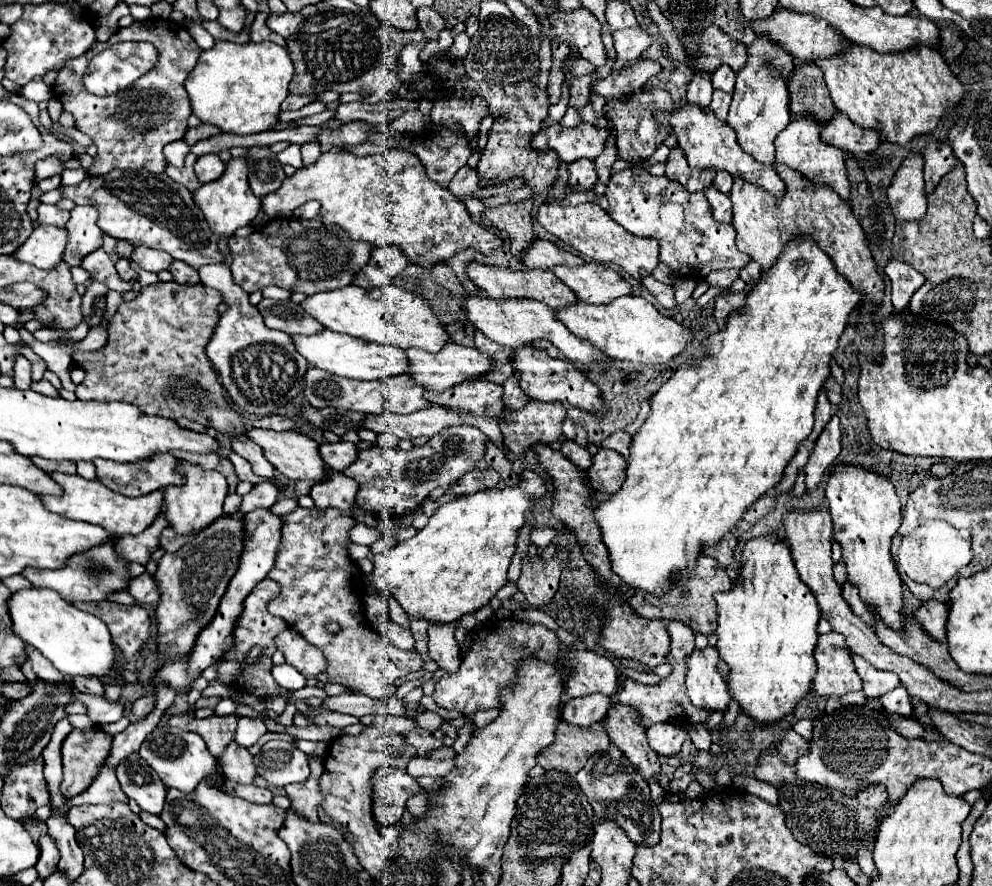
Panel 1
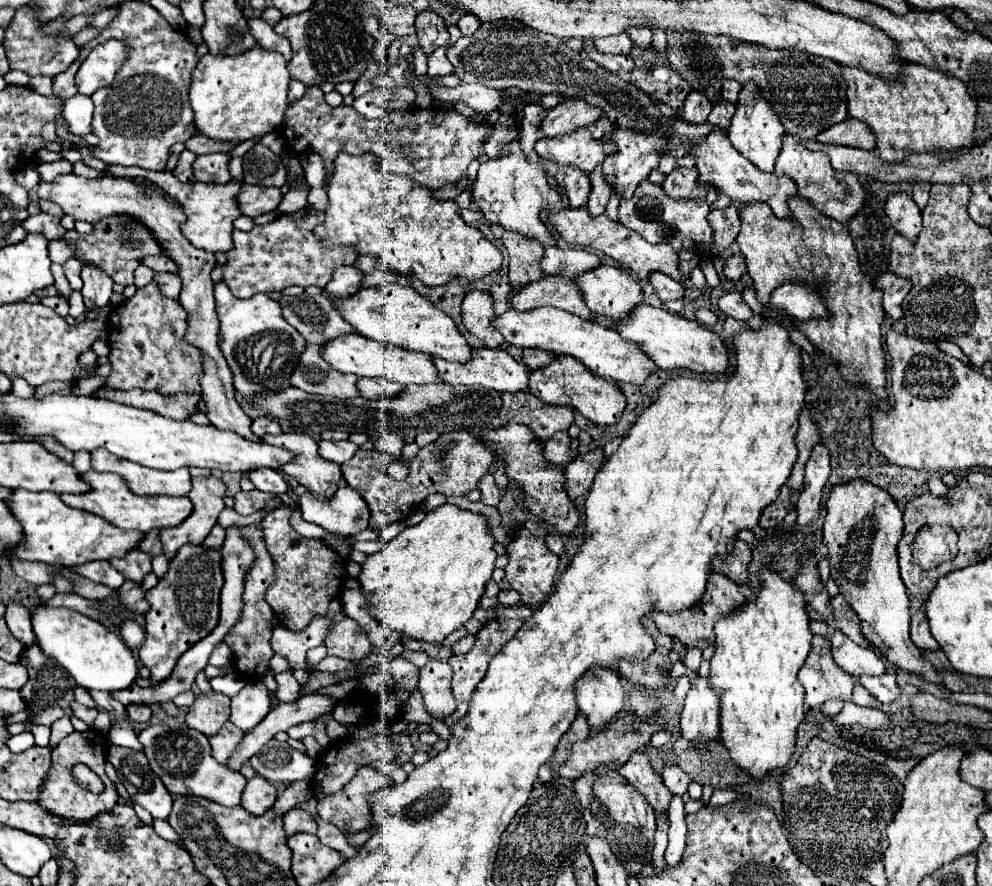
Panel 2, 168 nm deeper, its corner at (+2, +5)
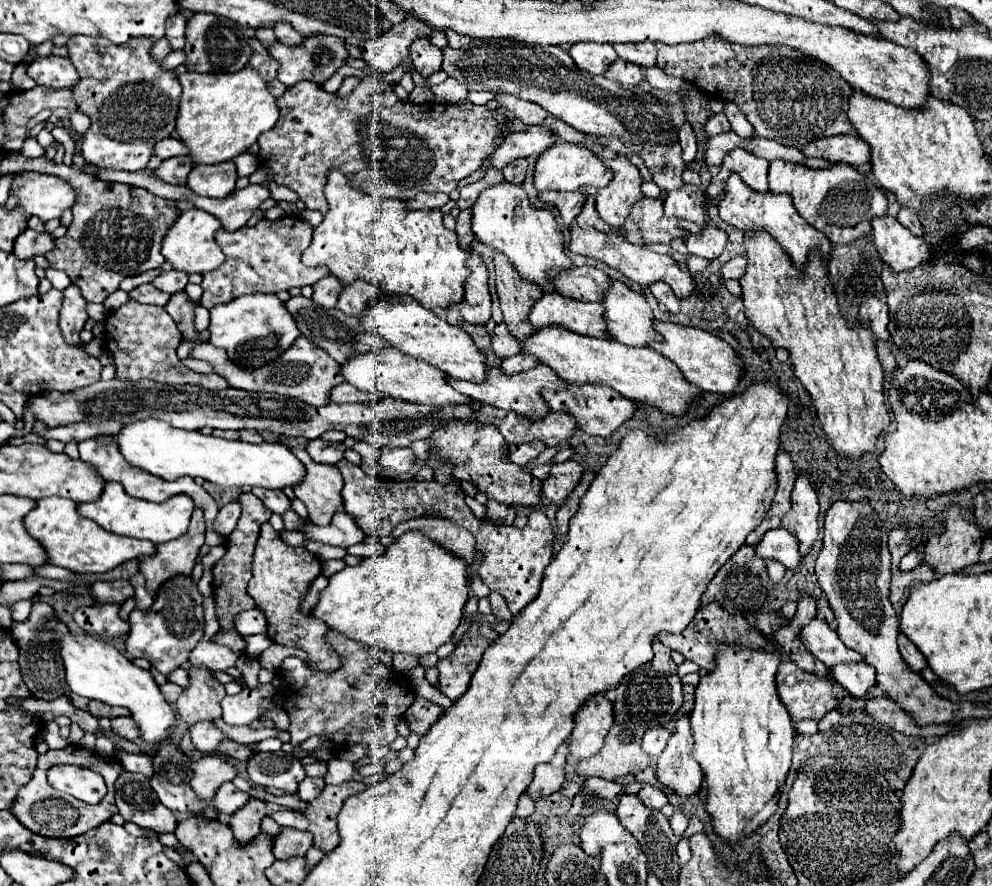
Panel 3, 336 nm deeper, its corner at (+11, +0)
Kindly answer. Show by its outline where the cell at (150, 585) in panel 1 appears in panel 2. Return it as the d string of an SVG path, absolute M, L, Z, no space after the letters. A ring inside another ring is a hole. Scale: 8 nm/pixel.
M125 581L121 587L119 587L119 599L123 605L129 607L129 611L133 613L147 613L149 611L149 601L145 599L145 591L141 587L141 583L133 583L133 581Z

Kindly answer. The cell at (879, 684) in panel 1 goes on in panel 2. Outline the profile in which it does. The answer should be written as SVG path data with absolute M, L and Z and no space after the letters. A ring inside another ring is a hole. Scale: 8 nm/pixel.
M839 629L831 635L831 655L835 663L847 671L849 675L861 677L881 677L887 673L885 663L873 649L865 649L855 645L845 633Z

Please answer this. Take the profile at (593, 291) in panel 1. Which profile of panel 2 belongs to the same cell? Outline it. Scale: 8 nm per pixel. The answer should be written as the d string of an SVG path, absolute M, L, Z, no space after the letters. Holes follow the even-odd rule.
M603 263L577 275L575 283L579 285L583 301L591 313L621 317L643 301L641 285L623 267Z

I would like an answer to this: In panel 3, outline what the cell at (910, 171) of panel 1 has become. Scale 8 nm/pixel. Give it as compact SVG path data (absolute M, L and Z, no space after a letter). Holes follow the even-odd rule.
M892 216L872 220L872 234L880 260L894 272L912 270L932 258L930 246L924 244L922 238L912 236L912 232Z

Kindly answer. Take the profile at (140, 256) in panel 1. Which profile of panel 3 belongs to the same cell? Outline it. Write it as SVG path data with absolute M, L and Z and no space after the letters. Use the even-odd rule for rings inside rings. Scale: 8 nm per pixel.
M168 270L168 272L162 272L158 278L154 278L152 284L154 284L158 290L168 292L168 294L184 292L184 288L186 288L186 284L188 284L188 274L176 272L176 270Z

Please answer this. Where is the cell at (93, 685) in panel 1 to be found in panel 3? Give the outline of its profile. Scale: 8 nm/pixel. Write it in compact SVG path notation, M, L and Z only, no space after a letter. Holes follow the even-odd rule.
M120 752L118 754L122 766L128 770L128 772L138 772L142 776L146 776L148 780L152 778L154 774L154 768L152 768L152 760L148 756L132 756L132 754L126 754L126 752Z

